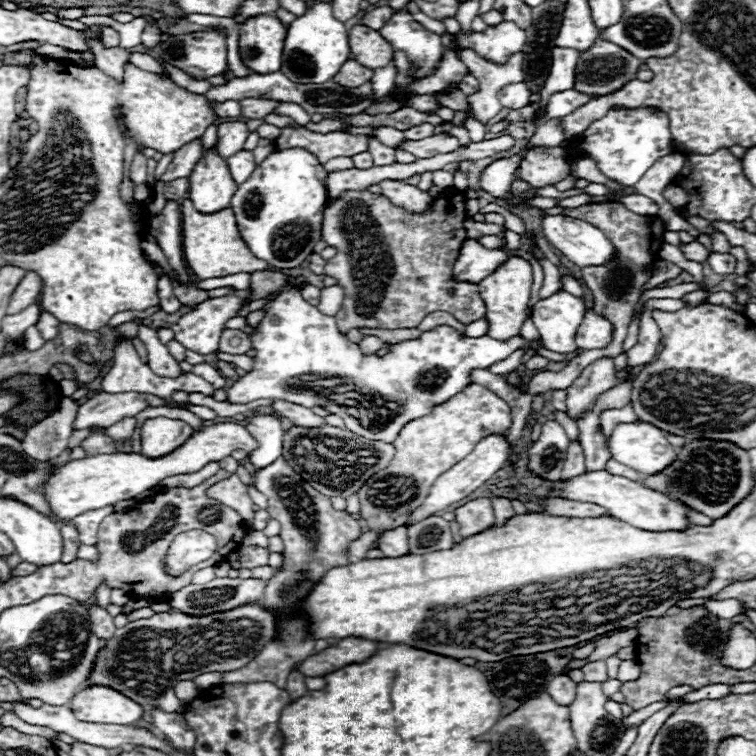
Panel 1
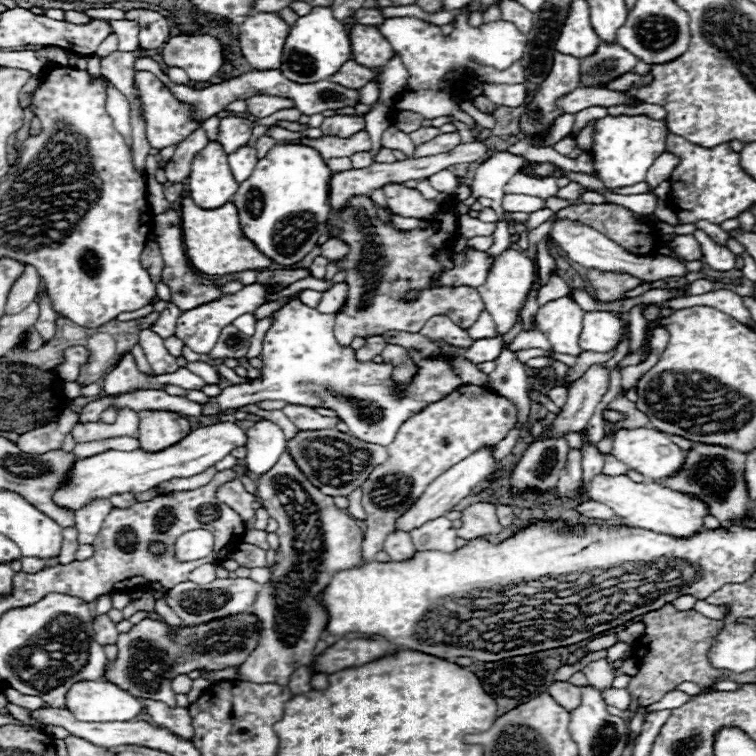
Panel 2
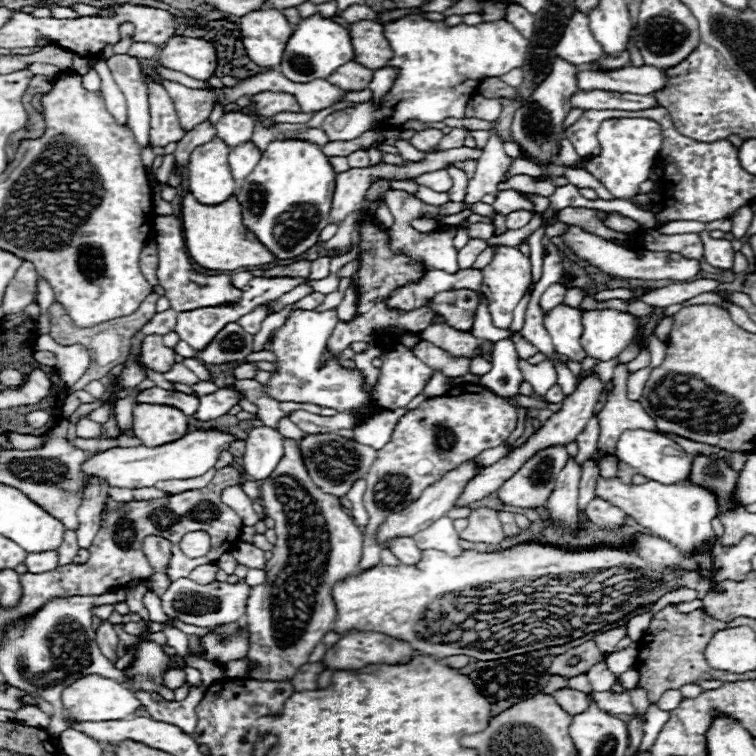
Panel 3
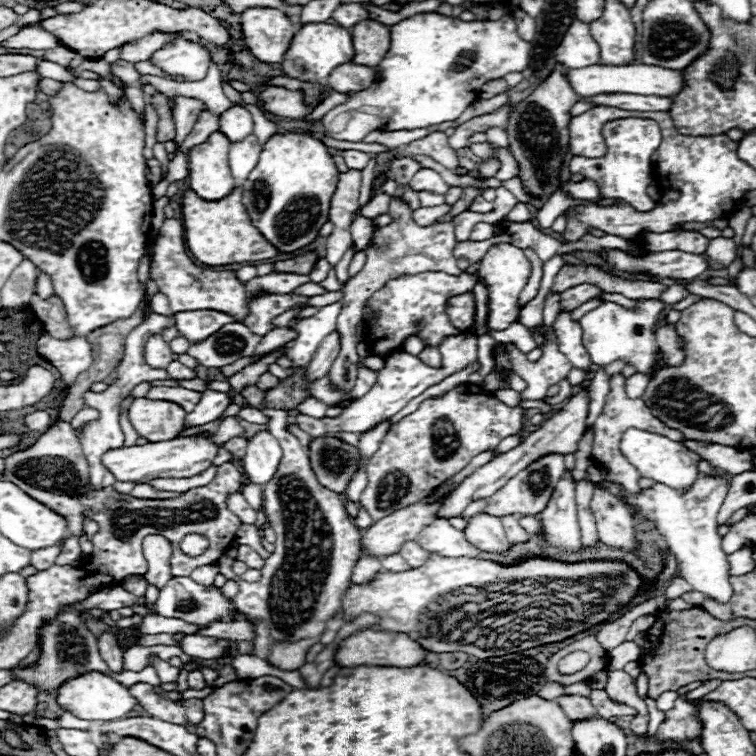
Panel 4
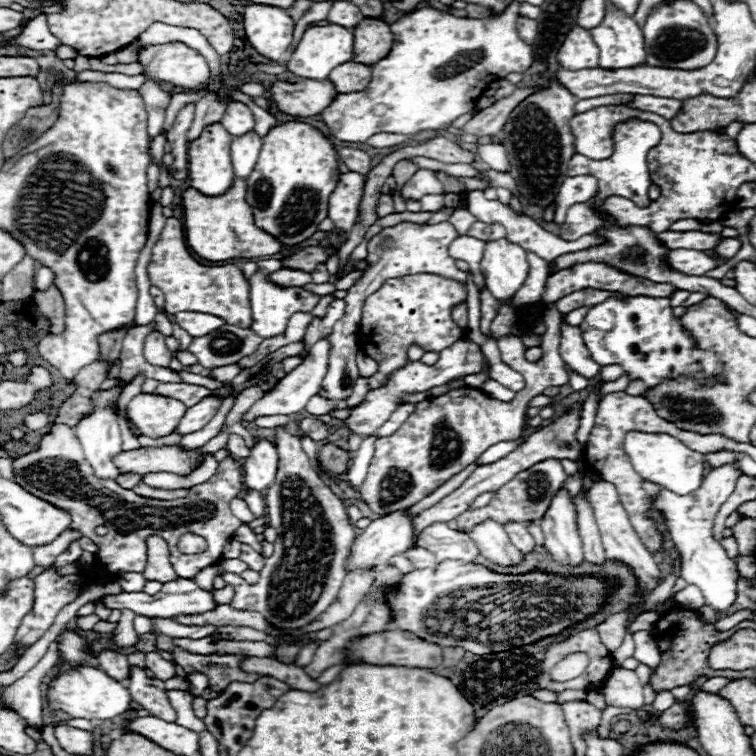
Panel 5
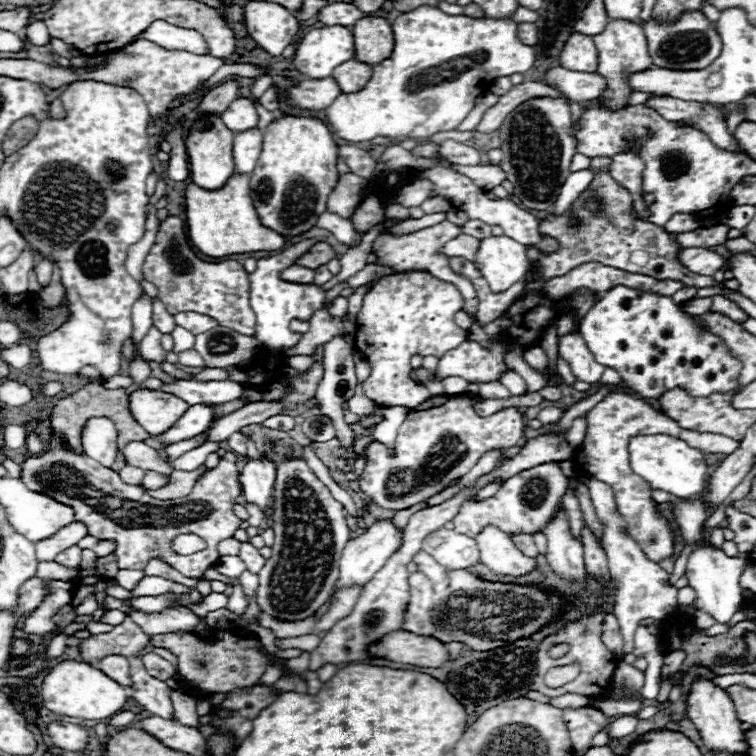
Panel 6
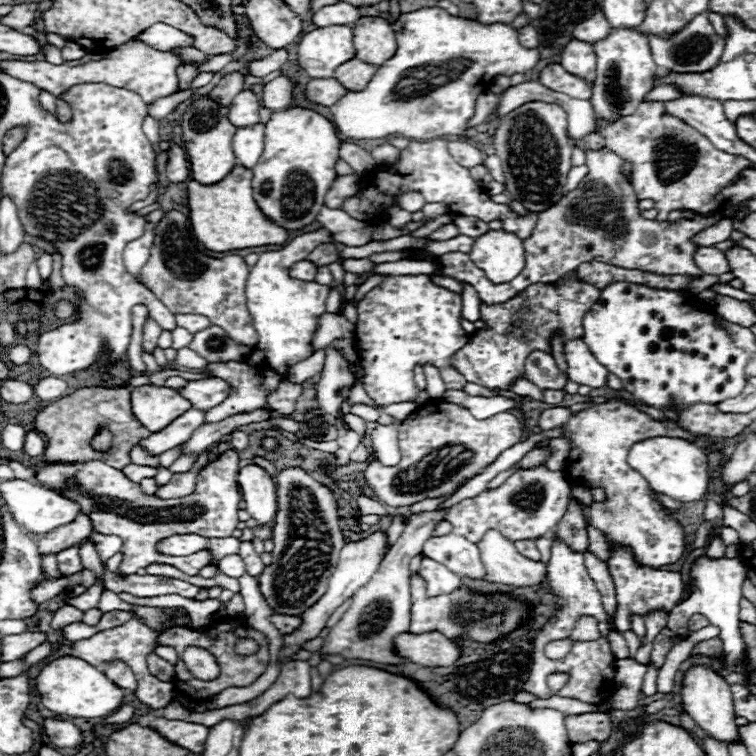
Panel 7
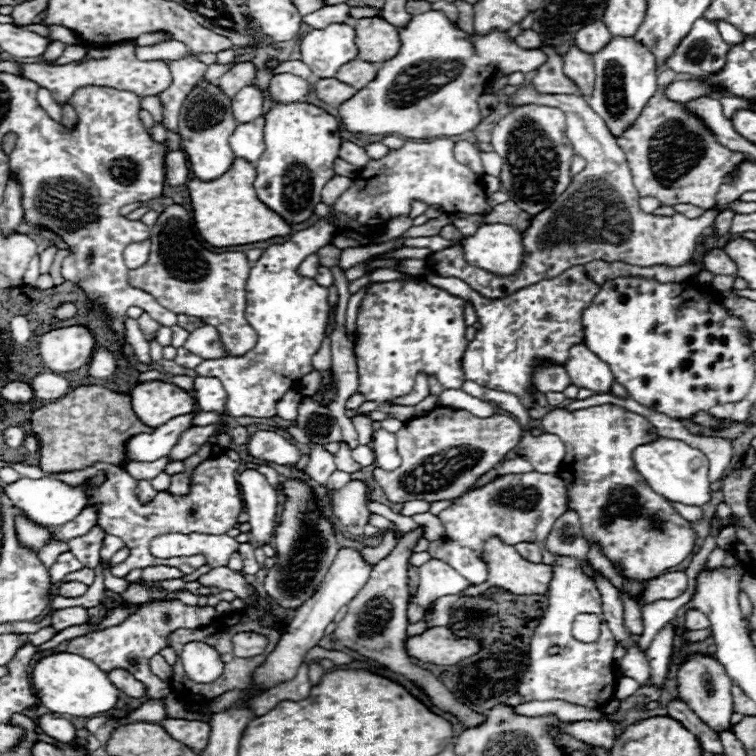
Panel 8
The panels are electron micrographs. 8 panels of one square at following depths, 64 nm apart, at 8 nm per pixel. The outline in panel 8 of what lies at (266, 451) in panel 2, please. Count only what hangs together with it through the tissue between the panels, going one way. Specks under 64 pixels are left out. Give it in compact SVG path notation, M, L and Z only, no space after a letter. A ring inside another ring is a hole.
M244 470L242 474L238 474L236 480L242 490L244 510L250 516L248 524L252 526L252 540L258 546L272 544L278 512L278 492L256 470Z

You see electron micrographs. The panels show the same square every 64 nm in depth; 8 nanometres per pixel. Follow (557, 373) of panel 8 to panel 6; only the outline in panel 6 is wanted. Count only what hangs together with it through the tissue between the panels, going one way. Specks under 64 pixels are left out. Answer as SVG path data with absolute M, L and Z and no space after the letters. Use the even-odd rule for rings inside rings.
M534 346L534 348L528 348L524 352L524 360L530 368L538 370L538 372L544 372L548 368L548 356L546 352L540 348L540 346Z

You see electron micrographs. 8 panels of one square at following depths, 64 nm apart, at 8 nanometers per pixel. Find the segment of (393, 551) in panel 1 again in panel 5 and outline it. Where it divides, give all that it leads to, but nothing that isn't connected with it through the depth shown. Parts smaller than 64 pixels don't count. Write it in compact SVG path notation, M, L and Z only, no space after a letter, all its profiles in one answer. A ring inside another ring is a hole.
M420 546L408 550L408 552L406 552L406 558L414 564L414 568L432 568L432 566L436 564L434 556L432 556L428 550L420 548Z

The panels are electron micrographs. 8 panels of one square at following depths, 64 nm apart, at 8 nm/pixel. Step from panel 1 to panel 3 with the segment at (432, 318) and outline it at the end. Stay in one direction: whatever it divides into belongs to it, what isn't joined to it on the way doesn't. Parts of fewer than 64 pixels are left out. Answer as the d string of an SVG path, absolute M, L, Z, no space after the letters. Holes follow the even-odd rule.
M432 323L423 332L422 338L446 350L454 358L472 358L480 340L470 332L460 332L446 323Z

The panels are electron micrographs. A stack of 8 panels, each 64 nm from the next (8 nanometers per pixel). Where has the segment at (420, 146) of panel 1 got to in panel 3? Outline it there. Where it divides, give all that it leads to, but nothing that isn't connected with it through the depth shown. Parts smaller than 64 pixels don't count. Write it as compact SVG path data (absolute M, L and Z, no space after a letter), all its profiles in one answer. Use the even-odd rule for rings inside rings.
M452 128L452 132L442 138L442 142L440 142L438 148L440 148L440 150L450 150L450 148L460 148L460 146L464 146L464 138L466 138L468 132L470 132L468 128Z

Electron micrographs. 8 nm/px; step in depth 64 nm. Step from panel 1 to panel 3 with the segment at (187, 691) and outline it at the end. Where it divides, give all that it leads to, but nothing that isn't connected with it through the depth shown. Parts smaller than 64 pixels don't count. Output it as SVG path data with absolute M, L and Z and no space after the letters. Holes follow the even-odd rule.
M168 668L168 670L164 672L164 684L166 684L168 688L176 690L176 688L180 688L184 682L186 682L184 670L180 670L180 668Z

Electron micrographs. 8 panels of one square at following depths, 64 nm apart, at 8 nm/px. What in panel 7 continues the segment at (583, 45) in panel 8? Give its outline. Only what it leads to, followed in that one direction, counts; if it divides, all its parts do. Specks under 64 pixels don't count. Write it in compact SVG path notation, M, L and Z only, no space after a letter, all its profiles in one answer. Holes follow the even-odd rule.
M598 10L592 18L578 24L576 30L574 30L574 38L582 40L582 42L588 42L590 46L596 46L596 42L600 42L608 34L610 34L610 24L606 22L602 10Z

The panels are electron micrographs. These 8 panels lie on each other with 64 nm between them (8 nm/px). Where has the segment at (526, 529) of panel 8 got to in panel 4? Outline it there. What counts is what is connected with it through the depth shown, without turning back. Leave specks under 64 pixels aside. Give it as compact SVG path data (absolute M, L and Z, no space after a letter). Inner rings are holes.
M548 454L548 456L532 462L526 470L516 474L516 478L508 480L508 484L502 486L494 496L490 496L490 502L484 510L484 514L492 514L492 516L506 516L506 514L536 516L536 514L540 514L546 508L558 480L564 472L566 472L564 458L558 456L558 454Z

